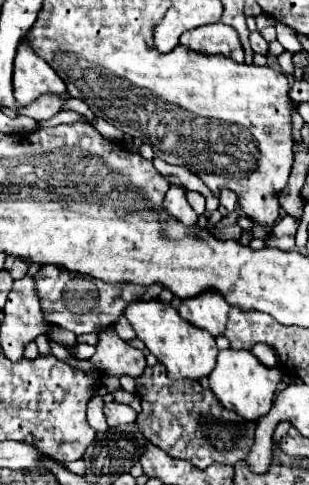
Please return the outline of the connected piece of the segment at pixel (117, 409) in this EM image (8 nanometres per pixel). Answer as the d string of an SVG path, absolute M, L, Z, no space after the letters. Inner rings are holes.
M115 401L105 403L103 413L105 413L105 419L107 419L107 425L109 425L109 427L135 423L135 419L137 419L135 409L131 409L129 405L123 405L123 403L115 403Z

